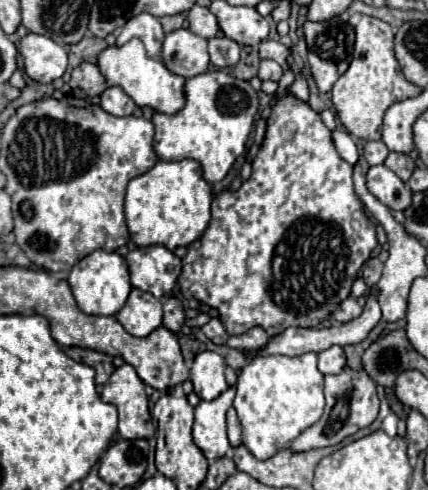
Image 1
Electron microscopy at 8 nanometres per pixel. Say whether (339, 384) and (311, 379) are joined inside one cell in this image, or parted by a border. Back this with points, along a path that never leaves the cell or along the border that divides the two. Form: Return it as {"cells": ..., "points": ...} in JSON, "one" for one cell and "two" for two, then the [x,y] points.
{"cells":"two","points":[[302,433],[309,426],[315,425],[315,422],[318,422],[319,418],[323,415],[326,406],[324,399],[324,375]]}

